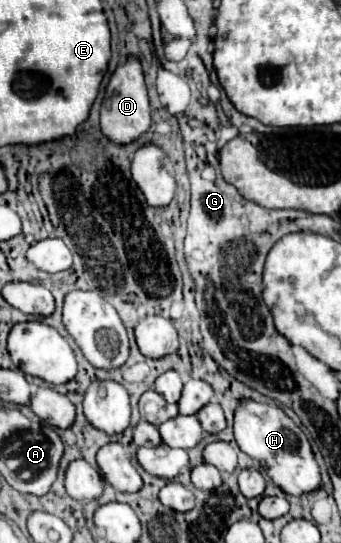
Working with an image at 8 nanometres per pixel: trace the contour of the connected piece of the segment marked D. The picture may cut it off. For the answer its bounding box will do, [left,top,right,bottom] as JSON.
[100,59,150,145]

